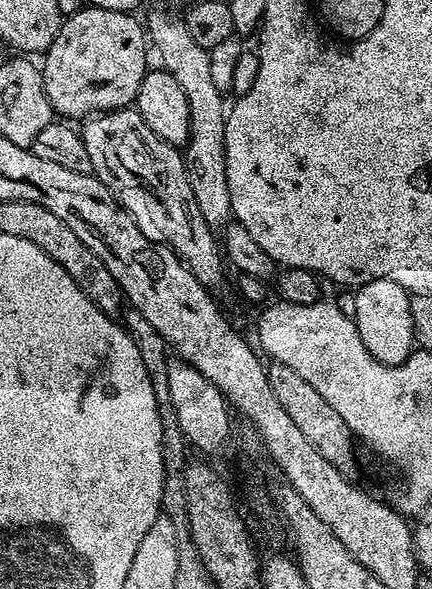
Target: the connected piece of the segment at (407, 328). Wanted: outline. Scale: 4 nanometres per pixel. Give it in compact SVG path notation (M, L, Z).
M373 279L358 286L355 293L353 320L365 347L381 362L396 363L406 360L416 348L415 328L411 314L412 296L393 279Z

